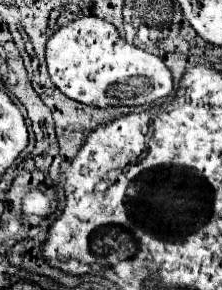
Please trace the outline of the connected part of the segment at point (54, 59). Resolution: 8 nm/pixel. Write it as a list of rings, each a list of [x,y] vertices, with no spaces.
[[[81,17],[55,31],[47,41],[45,57],[53,83],[85,105],[149,105],[173,93],[173,75],[163,59],[127,43],[111,23],[97,17]]]

